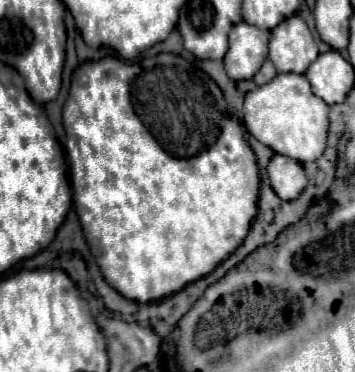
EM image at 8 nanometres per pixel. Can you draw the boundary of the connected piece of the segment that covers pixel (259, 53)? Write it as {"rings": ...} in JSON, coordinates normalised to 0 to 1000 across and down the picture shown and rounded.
{"rings":[[[690,56],[668,62],[645,89],[645,137],[634,148],[634,191],[656,218],[713,212],[752,159],[758,83],[724,78]]]}

